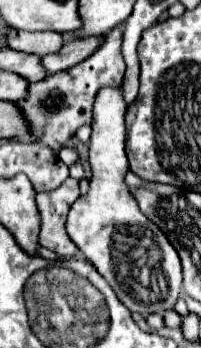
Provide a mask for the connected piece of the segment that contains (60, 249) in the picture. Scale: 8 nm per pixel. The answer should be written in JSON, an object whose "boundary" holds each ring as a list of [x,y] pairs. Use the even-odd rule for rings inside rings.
{"boundary":[[[66,179],[64,185],[60,185],[54,191],[38,193],[36,205],[42,215],[42,231],[40,231],[40,245],[48,247],[64,257],[78,255],[78,247],[72,243],[64,229],[66,215],[72,207],[72,203],[80,197],[78,191],[78,179]]]}

